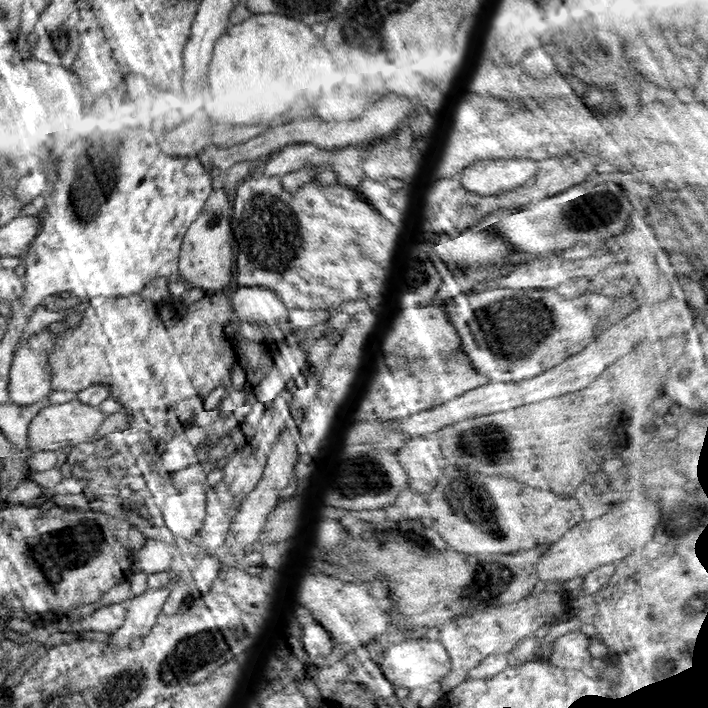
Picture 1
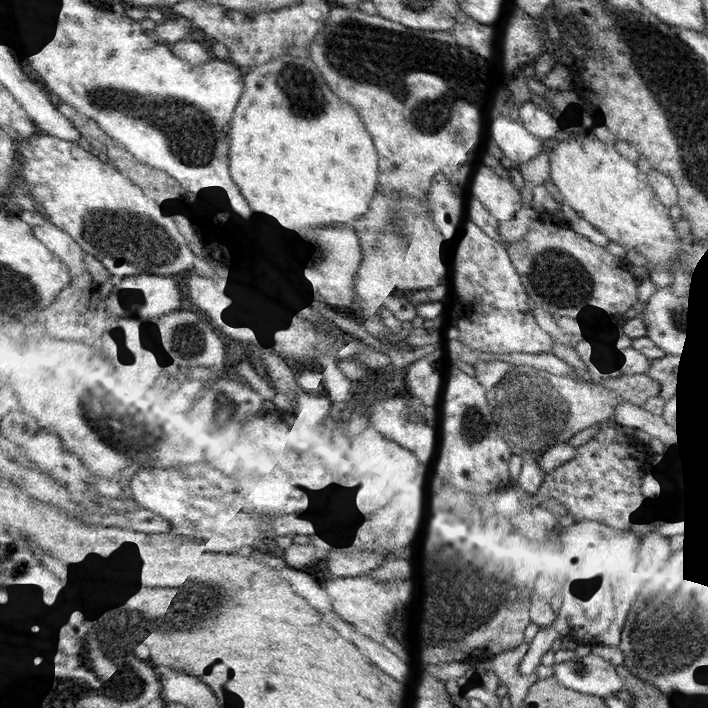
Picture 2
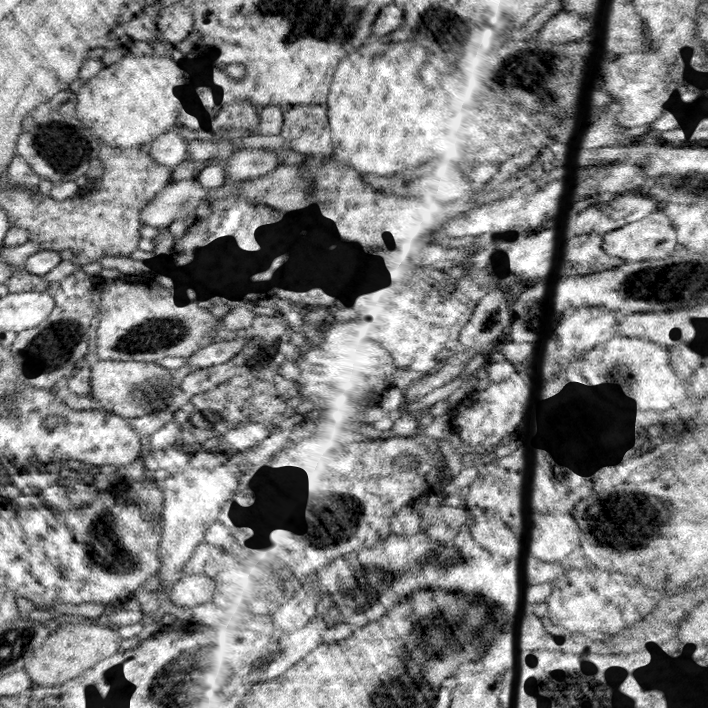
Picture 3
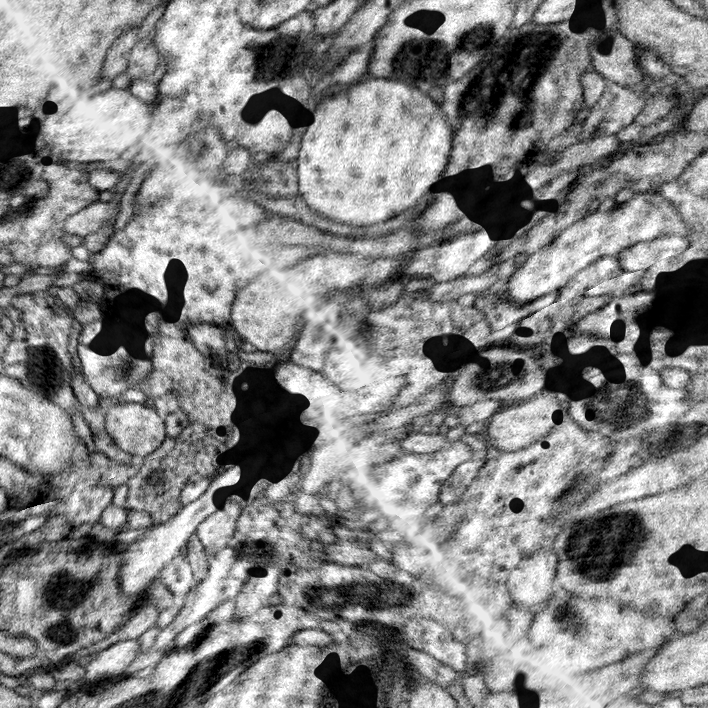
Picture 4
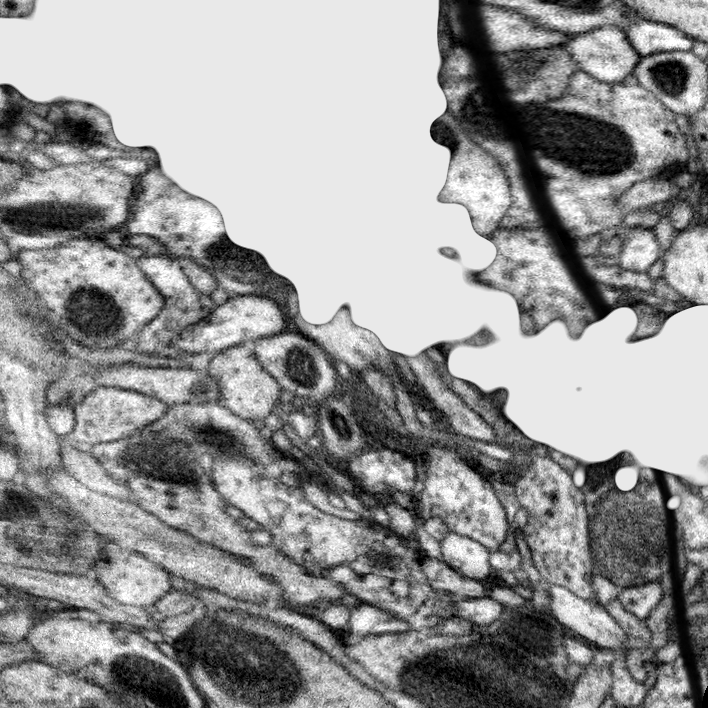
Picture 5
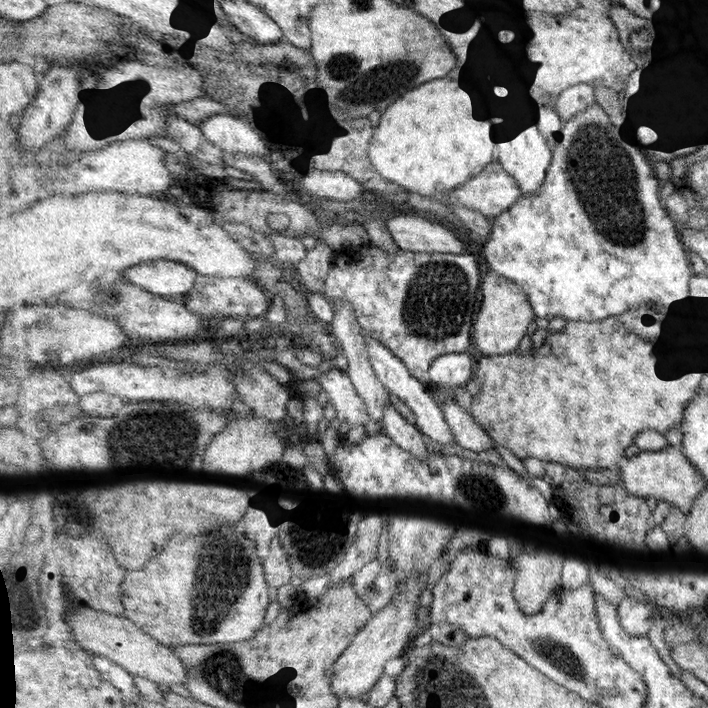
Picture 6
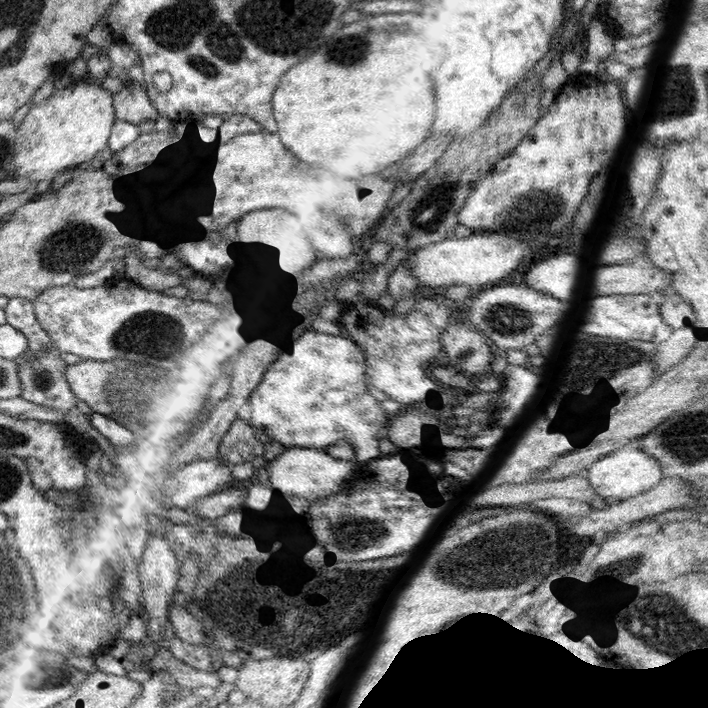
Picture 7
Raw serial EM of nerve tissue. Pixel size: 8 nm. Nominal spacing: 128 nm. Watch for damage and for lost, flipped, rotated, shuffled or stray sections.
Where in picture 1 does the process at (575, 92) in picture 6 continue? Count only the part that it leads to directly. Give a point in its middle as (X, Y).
(131, 98)

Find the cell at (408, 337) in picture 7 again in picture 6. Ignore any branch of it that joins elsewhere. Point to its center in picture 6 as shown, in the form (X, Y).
(424, 306)

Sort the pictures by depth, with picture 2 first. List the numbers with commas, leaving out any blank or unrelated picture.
2, 5, 7, 3, 4, 1, 6

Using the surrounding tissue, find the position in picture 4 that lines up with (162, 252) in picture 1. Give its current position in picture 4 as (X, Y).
(218, 297)

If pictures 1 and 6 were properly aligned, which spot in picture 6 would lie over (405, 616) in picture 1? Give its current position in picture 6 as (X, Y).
(307, 697)

